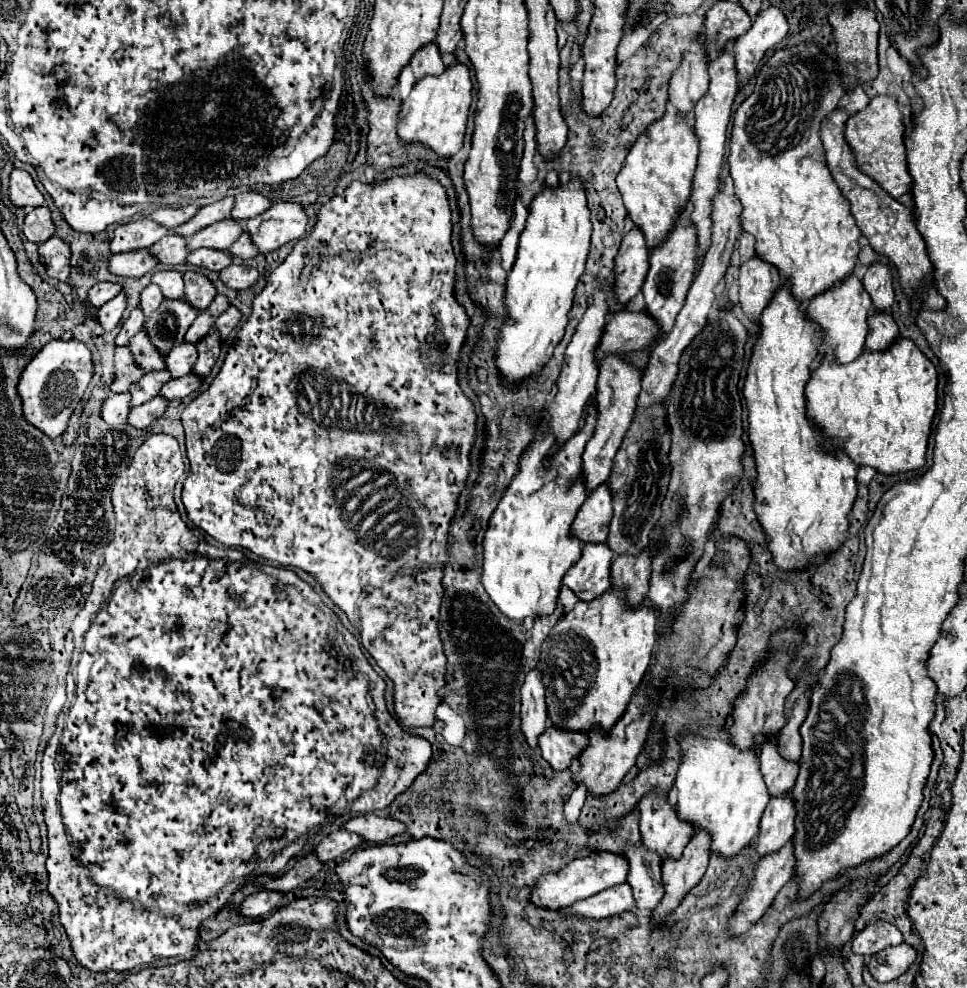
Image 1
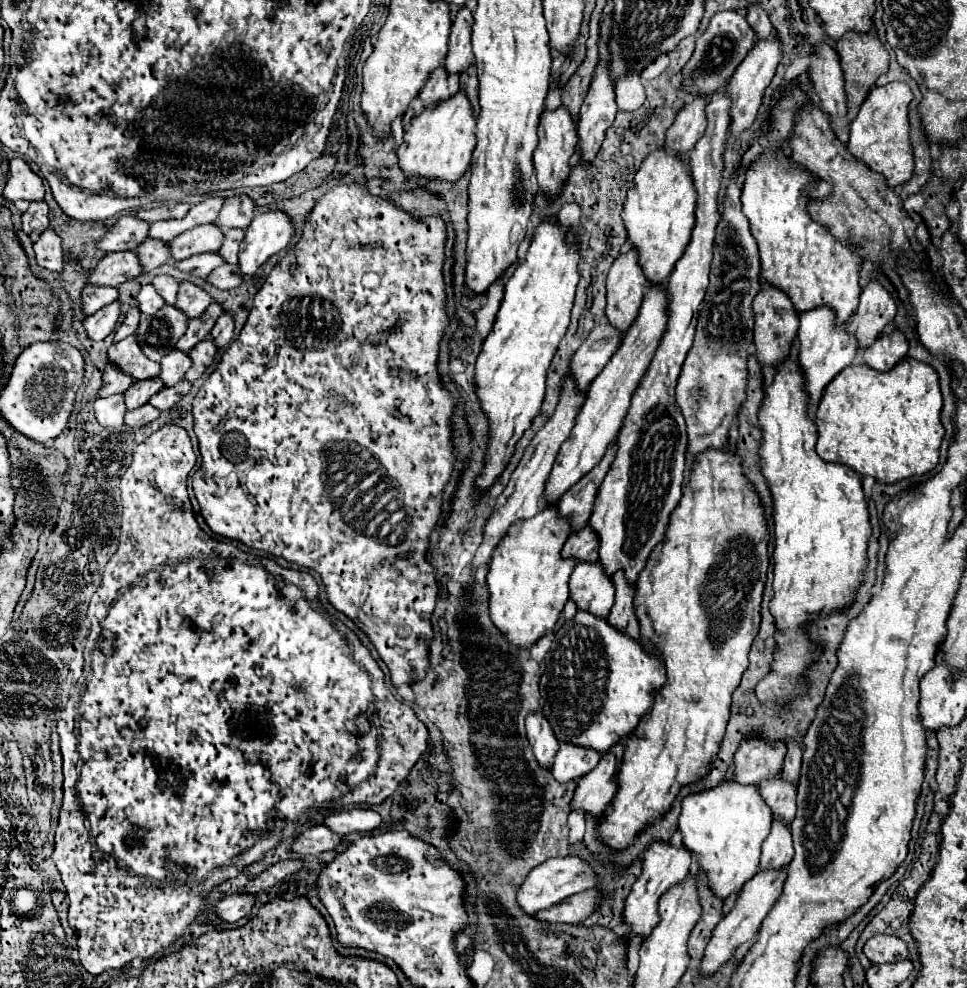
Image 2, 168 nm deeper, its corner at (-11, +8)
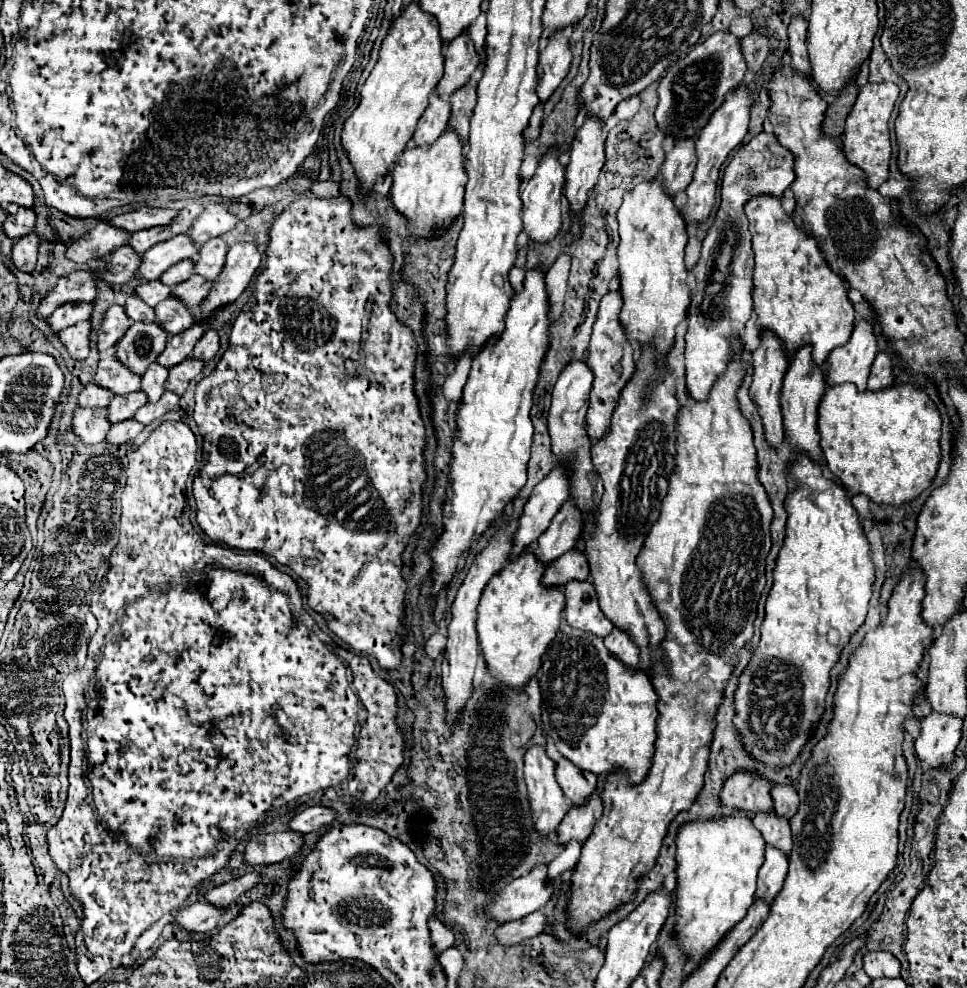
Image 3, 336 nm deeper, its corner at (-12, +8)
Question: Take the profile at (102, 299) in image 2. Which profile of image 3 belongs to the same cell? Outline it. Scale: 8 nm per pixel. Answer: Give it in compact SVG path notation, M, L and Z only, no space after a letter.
M67 303L63 307L59 307L49 319L47 319L47 325L51 327L51 331L61 331L69 325L75 325L79 321L85 321L89 319L91 315L91 309L93 305L91 303L79 303L79 305L73 305L73 303Z

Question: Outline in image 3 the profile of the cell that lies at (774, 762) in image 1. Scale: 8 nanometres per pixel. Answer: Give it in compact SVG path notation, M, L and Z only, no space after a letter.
M757 813L753 817L753 825L759 829L767 845L775 845L775 849L785 855L791 853L791 829L787 819L777 817L775 813Z

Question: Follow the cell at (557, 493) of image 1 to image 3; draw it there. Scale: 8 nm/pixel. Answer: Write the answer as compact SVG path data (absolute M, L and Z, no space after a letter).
M575 549L561 555L547 567L541 565L533 553L525 551L501 573L493 575L479 603L477 635L487 669L497 683L507 685L511 691L523 691L523 687L533 679L541 667L541 657L555 639L561 623L561 611L565 605L565 593L561 589L573 579L585 581L587 575L587 557Z

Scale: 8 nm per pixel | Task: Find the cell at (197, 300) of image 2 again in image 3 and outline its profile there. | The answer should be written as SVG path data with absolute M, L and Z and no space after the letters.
M167 297L155 307L155 321L167 331L167 335L183 333L193 325L191 311L175 297Z

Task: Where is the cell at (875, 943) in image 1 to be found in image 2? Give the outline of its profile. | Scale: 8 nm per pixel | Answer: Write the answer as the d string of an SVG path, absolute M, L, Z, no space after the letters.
M874 935L864 945L864 955L872 963L894 963L908 957L906 941L890 935Z

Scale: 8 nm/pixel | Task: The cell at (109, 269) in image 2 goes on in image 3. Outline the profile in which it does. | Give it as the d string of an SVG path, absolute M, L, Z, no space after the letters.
M75 271L71 275L63 275L59 277L57 285L45 293L45 297L41 299L35 311L35 317L47 319L57 307L65 303L91 303L95 295L97 295L97 287L89 271Z

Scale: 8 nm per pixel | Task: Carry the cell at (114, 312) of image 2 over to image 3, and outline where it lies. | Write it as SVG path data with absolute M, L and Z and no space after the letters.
M81 321L77 325L71 325L63 331L59 331L59 341L65 345L65 349L69 351L73 361L87 359L87 355L89 355L89 331L91 331L89 321Z

